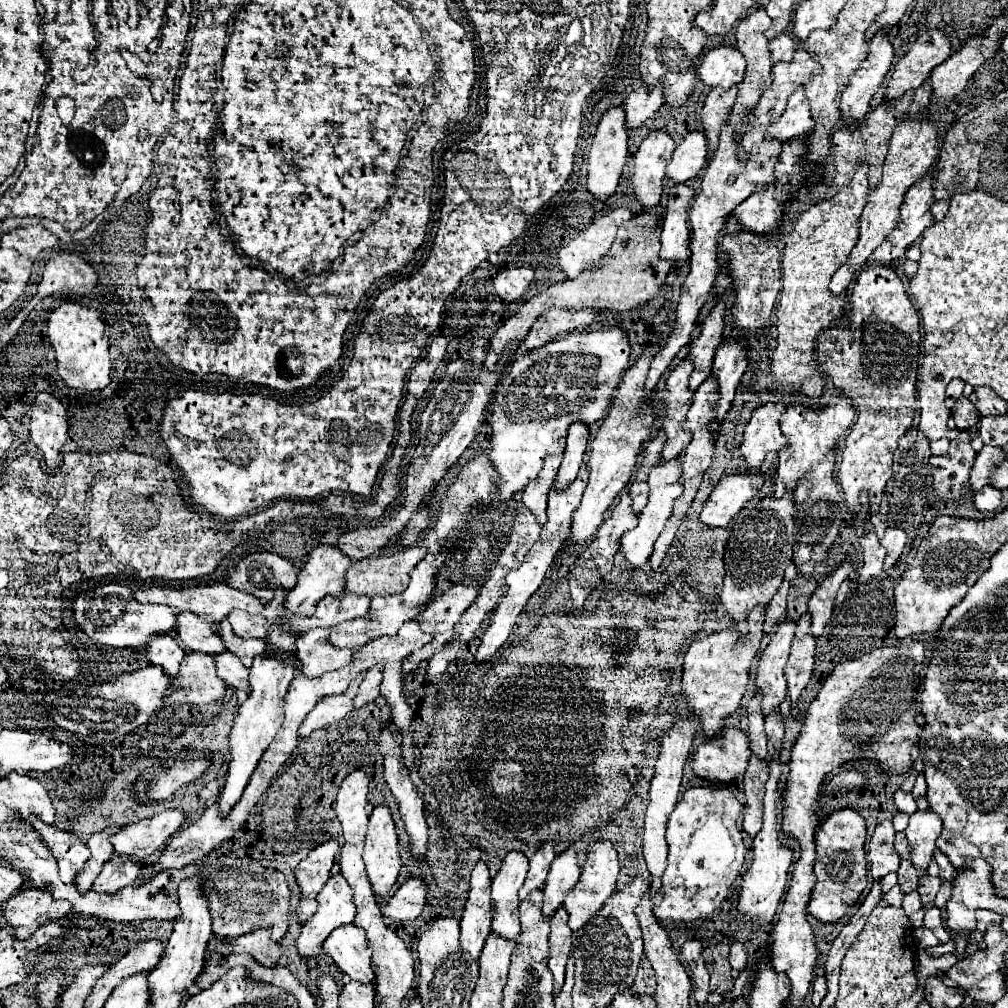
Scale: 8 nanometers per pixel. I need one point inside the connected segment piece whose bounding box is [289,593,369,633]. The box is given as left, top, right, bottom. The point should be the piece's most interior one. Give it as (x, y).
(332, 610)

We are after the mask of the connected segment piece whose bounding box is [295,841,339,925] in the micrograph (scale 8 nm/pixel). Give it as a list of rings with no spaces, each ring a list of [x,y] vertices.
[[[327,841],[309,851],[309,855],[297,865],[295,879],[299,885],[299,907],[297,923],[305,923],[317,911],[317,893],[325,887],[331,877],[331,867],[335,863],[337,841]]]

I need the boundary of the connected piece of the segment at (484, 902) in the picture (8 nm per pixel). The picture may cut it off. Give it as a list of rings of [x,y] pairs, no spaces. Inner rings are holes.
[[[483,861],[471,873],[469,899],[461,917],[461,949],[479,959],[487,935],[491,933],[491,875]]]

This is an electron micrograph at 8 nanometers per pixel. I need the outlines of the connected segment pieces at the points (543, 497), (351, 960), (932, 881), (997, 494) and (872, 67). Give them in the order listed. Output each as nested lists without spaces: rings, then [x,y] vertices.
[[[547,457],[545,459],[545,465],[539,473],[537,479],[533,479],[525,489],[523,489],[523,505],[531,509],[531,513],[537,517],[537,521],[541,525],[547,523],[547,493],[551,489],[551,483],[555,481],[555,475],[557,475],[557,469],[561,465],[561,457]]]
[[[353,923],[334,929],[323,943],[323,953],[331,955],[335,965],[347,973],[351,981],[375,983],[367,935]]]
[[[923,875],[919,877],[919,897],[921,901],[927,905],[927,903],[933,903],[937,891],[939,891],[939,885],[941,885],[941,879],[939,877],[931,877],[931,875]]]
[[[987,485],[987,487],[983,487],[981,491],[977,491],[977,493],[973,495],[973,503],[975,503],[975,507],[977,507],[979,511],[983,511],[983,513],[995,511],[995,509],[999,509],[999,505],[1001,505],[1001,491]]]
[[[877,31],[869,41],[869,57],[861,63],[861,67],[851,75],[849,85],[841,97],[841,111],[847,123],[857,123],[869,111],[869,101],[875,91],[881,87],[887,71],[893,61],[893,45],[887,39],[885,31]]]

